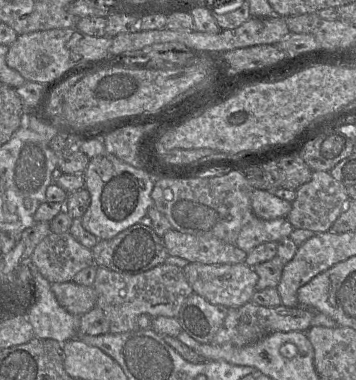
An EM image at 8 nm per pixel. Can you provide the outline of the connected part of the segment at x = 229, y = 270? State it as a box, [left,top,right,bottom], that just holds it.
[183,262,258,307]

